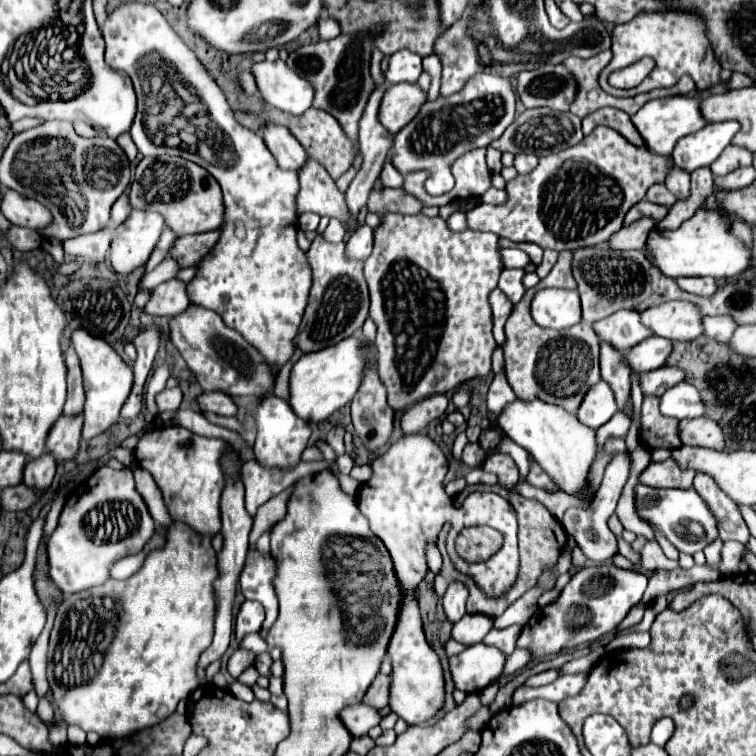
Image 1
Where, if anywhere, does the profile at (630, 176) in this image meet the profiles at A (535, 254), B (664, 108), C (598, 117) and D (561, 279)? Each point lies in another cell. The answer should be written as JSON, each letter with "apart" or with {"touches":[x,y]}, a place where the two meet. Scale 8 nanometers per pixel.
{"A":{"touches":[522,241]},"B":{"touches":[656,153]},"C":{"touches":[618,132]},"D":{"touches":[567,249]}}

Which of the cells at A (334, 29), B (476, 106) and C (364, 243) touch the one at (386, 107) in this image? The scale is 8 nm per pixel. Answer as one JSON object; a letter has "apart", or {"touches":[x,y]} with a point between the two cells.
{"A":"apart","B":{"touches":[412,117]},"C":"apart"}

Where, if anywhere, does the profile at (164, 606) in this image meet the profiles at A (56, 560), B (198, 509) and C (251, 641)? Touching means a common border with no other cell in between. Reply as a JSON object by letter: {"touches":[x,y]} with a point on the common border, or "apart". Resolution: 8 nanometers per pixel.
{"A":{"touches":[86,588]},"B":{"touches":[193,528]},"C":"apart"}

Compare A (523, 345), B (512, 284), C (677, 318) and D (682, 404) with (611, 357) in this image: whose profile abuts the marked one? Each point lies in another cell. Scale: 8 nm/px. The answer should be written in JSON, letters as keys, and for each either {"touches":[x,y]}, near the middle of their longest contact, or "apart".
{"A":{"touches":[599,361]},"B":"apart","C":"apart","D":"apart"}

